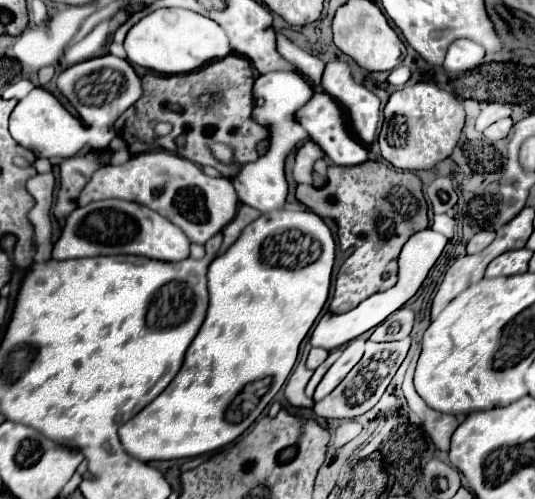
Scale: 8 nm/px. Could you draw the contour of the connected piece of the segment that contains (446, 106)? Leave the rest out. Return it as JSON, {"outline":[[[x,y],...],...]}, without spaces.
{"outline":[[[418,82],[392,92],[384,108],[384,126],[380,132],[382,158],[400,170],[428,170],[448,158],[458,144],[464,128],[462,102],[437,84]]]}

